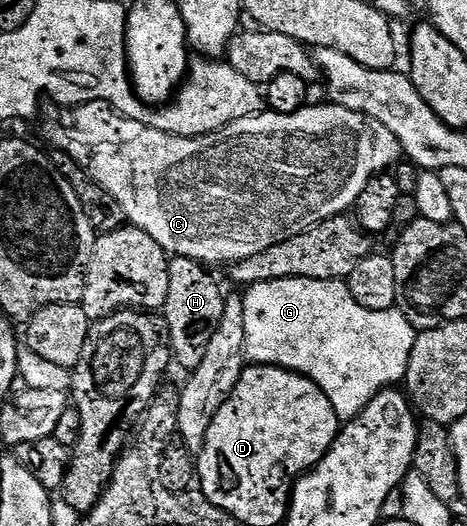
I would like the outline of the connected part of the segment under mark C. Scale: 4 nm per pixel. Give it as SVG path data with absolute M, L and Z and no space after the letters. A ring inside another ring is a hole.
M82 102L79 106L68 108L53 104L50 105L50 110L46 112L45 119L41 122L41 134L51 145L66 150L77 162L83 161L85 153L89 153L89 170L97 181L96 185L111 196L115 196L115 200L119 200L123 208L126 219L138 230L147 232L147 236L151 236L155 244L162 246L166 254L178 258L190 258L202 264L213 264L209 262L232 264L239 260L247 260L247 256L259 256L259 252L267 252L267 248L271 248L274 244L283 244L283 240L291 240L291 236L299 236L299 232L307 232L307 228L323 220L333 218L337 214L345 214L348 206L349 209L356 207L359 192L367 188L367 180L371 180L376 174L386 173L402 161L401 142L395 136L395 132L391 132L391 128L386 128L384 124L379 124L379 120L363 112L351 112L351 108L343 108L336 104L328 105L310 104L294 114L272 112L252 114L250 118L235 120L230 126L225 126L214 134L204 134L202 138L180 138L174 134L159 132L154 126L137 122L107 102Z

